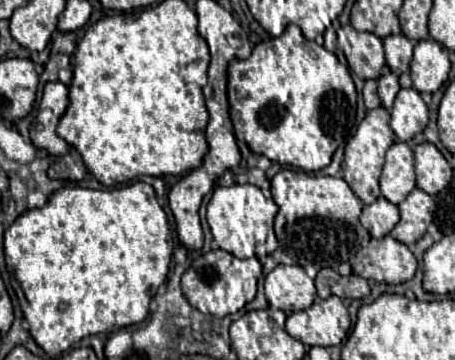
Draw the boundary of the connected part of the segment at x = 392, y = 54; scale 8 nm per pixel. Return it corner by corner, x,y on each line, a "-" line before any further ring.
404,34
384,38
384,52
386,52
386,64
388,68
400,76
410,70
410,60
412,60
412,48
414,42
410,42

